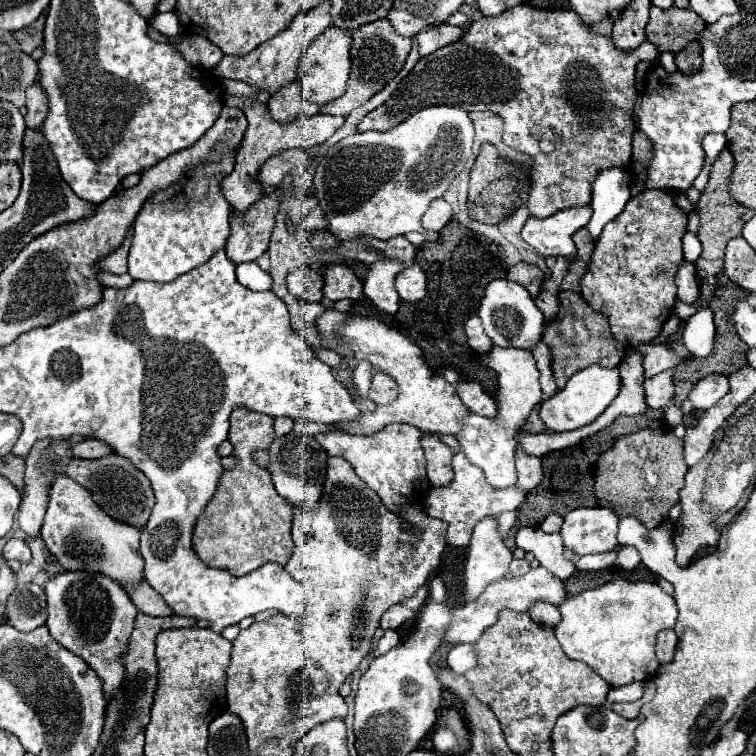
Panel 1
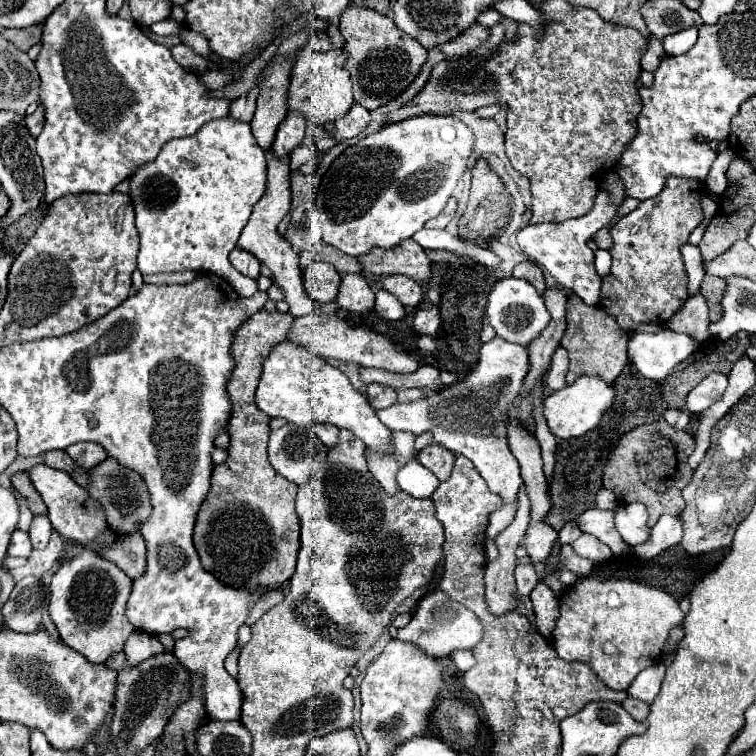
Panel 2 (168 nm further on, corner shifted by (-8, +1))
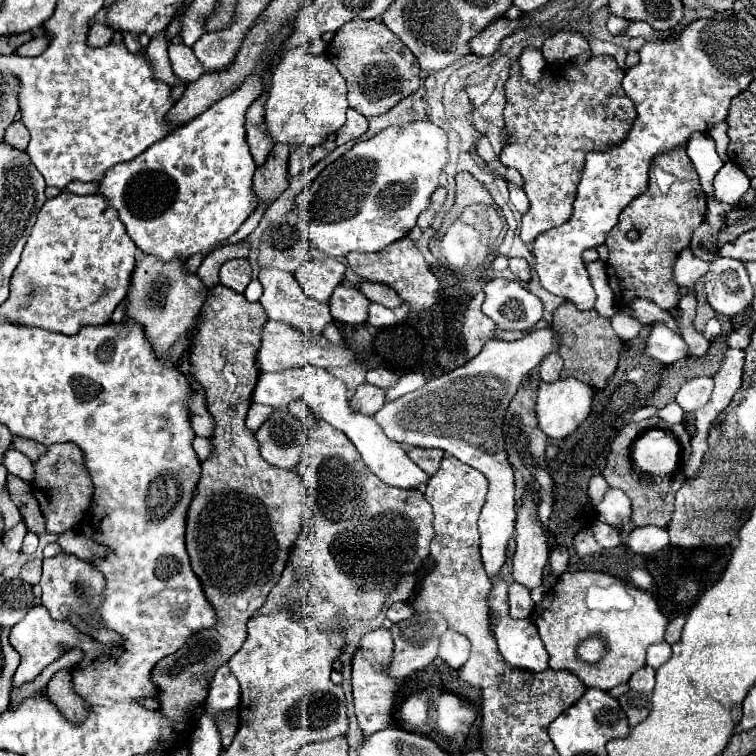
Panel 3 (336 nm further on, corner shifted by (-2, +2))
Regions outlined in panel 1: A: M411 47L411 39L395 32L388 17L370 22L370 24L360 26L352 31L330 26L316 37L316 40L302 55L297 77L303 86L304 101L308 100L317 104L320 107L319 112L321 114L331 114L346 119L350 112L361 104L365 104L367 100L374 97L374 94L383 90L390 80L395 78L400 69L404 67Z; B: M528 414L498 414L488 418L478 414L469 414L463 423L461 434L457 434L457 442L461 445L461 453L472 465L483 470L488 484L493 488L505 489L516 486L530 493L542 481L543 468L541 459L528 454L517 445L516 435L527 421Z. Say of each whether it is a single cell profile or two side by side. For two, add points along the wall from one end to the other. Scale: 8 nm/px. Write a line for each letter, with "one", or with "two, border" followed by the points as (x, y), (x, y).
A: two, border (351, 31), (350, 68), (345, 91), (342, 95), (331, 99), (320, 107)
B: two, border (518, 446), (514, 452), (514, 465), (517, 476), (515, 484)

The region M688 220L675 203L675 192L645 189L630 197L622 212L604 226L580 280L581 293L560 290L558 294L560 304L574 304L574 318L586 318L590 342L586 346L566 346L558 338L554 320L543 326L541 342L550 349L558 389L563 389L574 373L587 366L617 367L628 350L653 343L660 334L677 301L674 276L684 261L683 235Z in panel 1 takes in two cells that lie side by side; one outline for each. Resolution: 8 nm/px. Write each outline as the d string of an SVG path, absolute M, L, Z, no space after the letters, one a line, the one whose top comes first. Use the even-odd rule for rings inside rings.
M645 189L638 196L630 197L622 212L604 226L595 241L586 274L580 280L581 296L592 310L599 312L608 320L612 335L625 343L628 350L642 344L653 343L673 313L677 301L674 276L680 263L684 261L683 235L687 232L688 220L689 217L684 215L675 203L675 192Z
M560 290L558 300L560 300L560 304L574 304L574 318L586 318L586 326L590 326L590 342L586 342L586 346L566 346L566 342L562 342L562 338L558 338L558 330L554 328L554 320L544 324L541 342L544 342L550 349L551 369L558 389L563 389L574 373L587 366L598 364L608 368L617 367L620 361L625 358L628 349L625 343L614 338L608 320L599 312L592 310L586 300L582 298L581 293Z

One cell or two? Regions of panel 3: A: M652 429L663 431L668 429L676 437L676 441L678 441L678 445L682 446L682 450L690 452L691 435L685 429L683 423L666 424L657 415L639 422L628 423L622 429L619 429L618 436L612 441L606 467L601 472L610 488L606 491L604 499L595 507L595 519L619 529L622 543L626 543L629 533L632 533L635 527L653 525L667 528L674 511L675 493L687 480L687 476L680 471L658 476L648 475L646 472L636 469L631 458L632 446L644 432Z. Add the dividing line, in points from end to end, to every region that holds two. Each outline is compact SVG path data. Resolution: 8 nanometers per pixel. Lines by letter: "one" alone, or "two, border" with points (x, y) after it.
A: two, border (610, 487), (617, 487), (629, 499), (631, 521), (635, 526)

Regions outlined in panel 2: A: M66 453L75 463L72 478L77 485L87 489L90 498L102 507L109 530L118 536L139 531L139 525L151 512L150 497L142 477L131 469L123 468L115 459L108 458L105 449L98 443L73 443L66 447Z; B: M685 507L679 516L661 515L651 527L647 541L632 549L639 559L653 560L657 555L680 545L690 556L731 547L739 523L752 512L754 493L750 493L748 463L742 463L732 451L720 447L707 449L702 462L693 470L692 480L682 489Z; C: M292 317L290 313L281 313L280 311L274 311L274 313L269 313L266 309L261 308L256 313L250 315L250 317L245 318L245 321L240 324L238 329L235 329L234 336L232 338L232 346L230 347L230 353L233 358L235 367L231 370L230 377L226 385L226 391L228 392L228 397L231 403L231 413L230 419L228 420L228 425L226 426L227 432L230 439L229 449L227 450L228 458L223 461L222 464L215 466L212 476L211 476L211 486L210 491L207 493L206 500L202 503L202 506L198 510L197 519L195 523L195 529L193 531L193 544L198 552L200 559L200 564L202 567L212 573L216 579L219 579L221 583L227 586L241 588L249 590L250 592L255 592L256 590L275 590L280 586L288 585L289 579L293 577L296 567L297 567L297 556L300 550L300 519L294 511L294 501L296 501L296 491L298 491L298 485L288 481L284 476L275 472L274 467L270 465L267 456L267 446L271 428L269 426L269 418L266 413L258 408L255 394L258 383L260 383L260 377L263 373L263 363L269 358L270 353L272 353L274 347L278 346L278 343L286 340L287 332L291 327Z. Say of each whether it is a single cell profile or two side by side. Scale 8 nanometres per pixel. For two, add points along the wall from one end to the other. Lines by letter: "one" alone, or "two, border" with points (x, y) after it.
A: two, border (107, 458), (102, 460), (88, 473), (87, 489)
B: two, border (679, 516), (678, 520), (682, 528), (679, 544)
C: one

